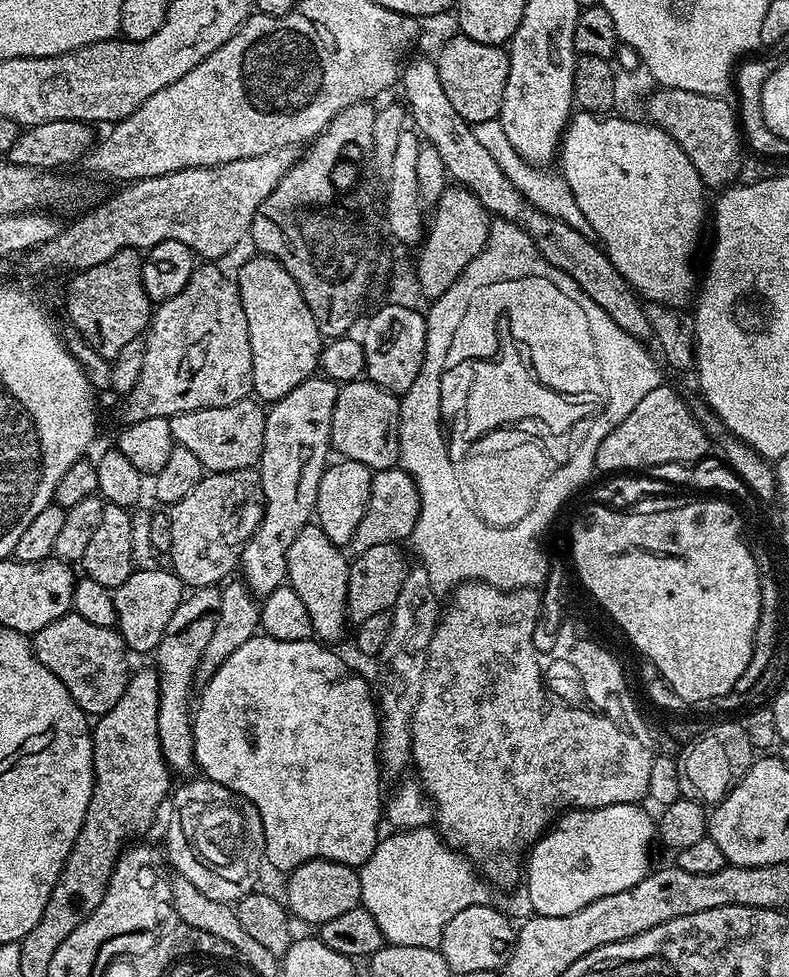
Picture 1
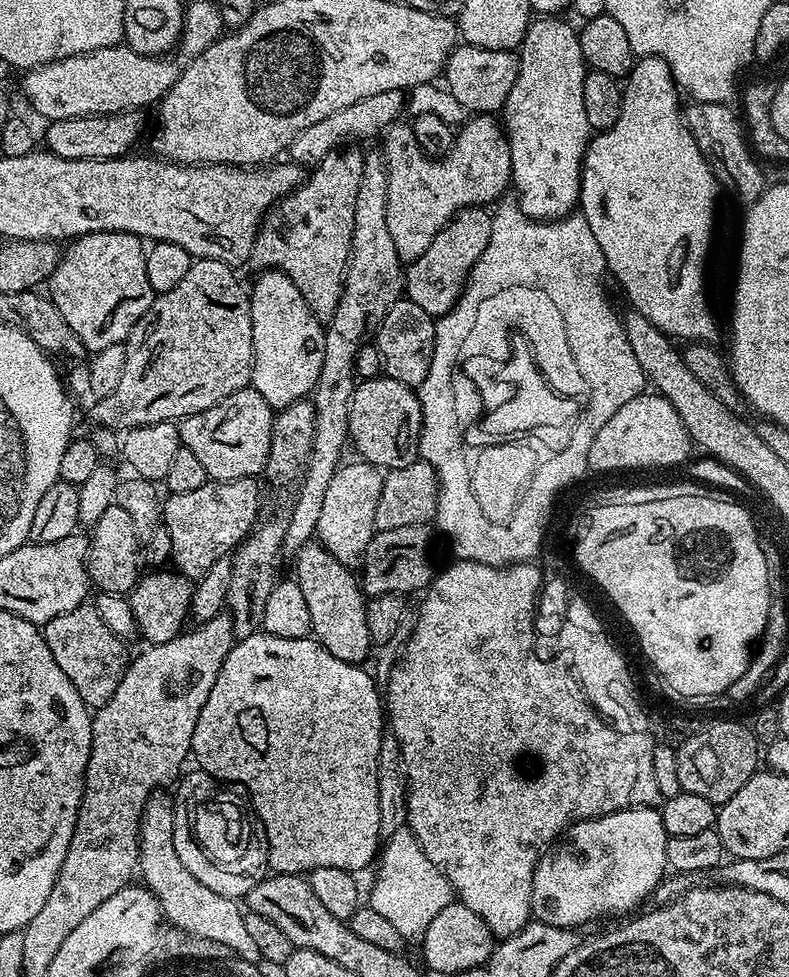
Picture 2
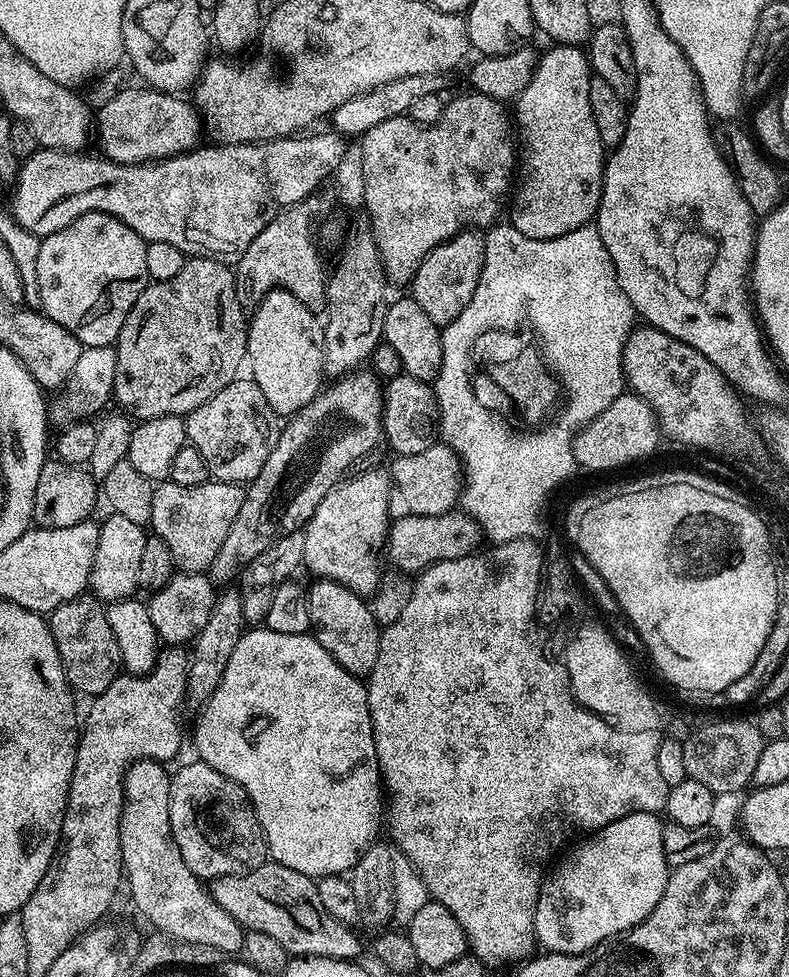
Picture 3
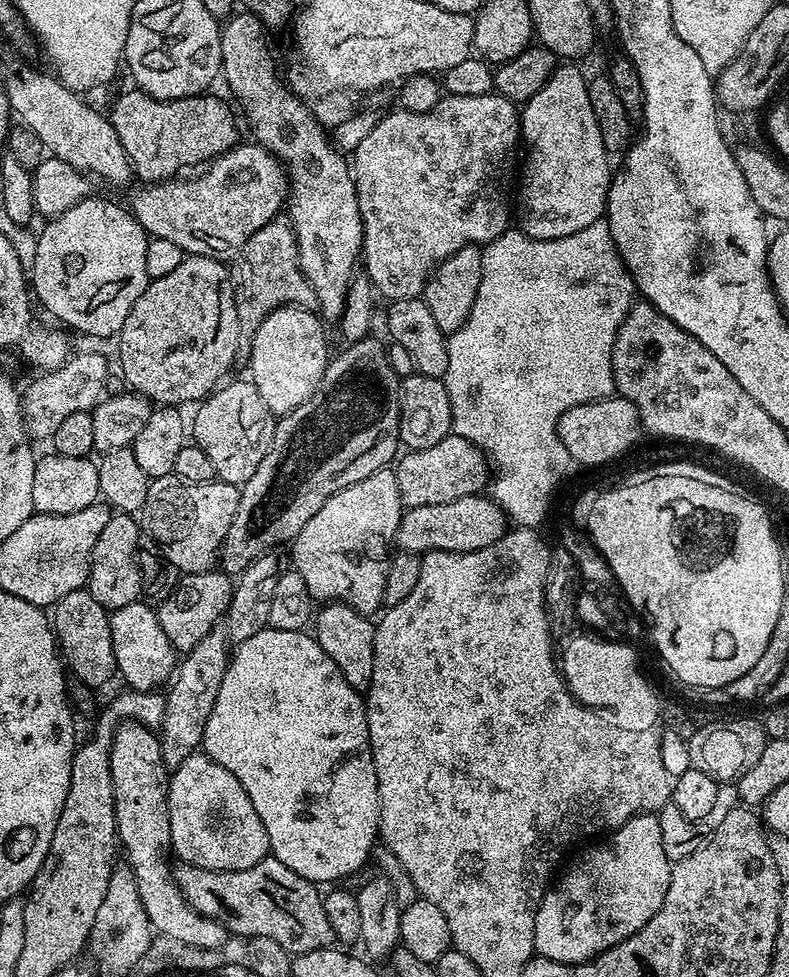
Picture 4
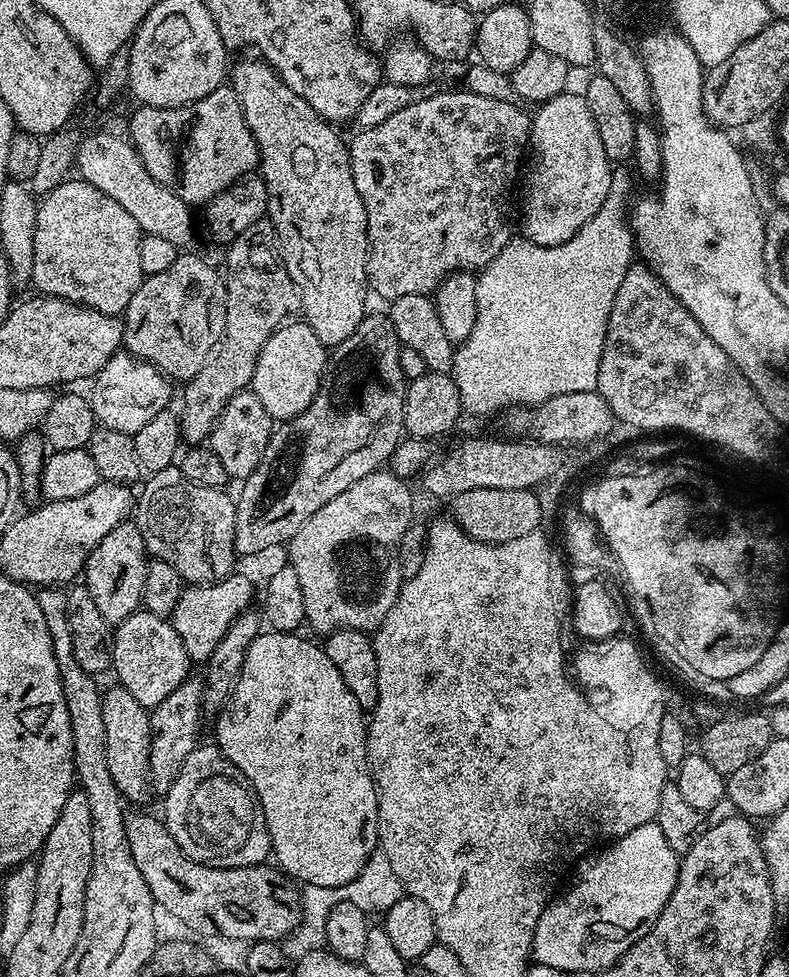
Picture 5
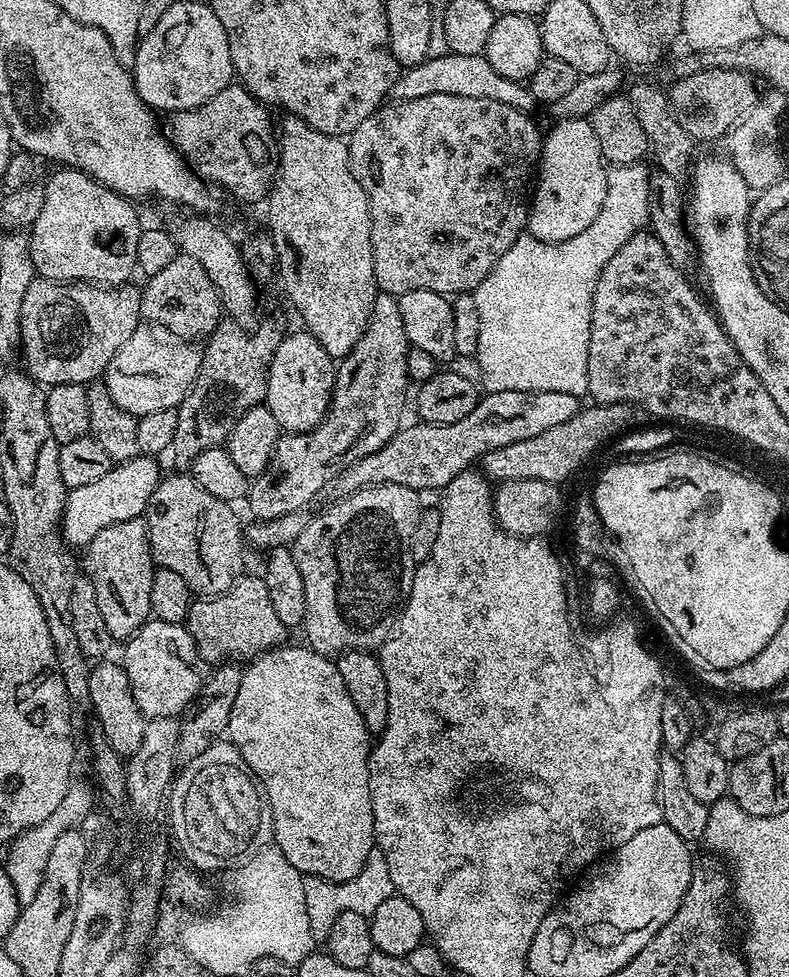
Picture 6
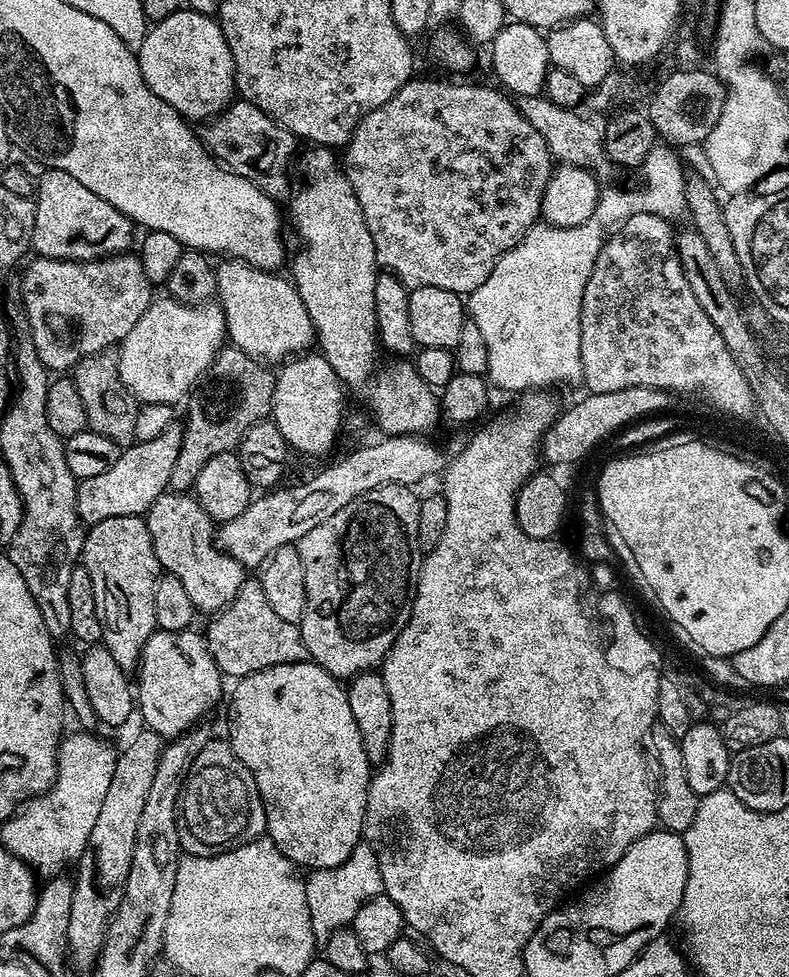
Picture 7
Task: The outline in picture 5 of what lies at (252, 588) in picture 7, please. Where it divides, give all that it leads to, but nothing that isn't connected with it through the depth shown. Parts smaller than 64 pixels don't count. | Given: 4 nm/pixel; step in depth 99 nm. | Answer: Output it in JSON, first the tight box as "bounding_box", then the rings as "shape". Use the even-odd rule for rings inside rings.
{"bounding_box":[170,574,252,662],"shape":[[[233,574],[213,584],[189,584],[178,598],[178,606],[174,606],[170,623],[178,630],[178,638],[182,638],[182,646],[186,646],[186,654],[194,662],[206,662],[210,654],[214,654],[214,646],[222,642],[222,634],[230,630],[230,626],[240,613],[249,607],[252,600],[252,580],[248,576]]]}

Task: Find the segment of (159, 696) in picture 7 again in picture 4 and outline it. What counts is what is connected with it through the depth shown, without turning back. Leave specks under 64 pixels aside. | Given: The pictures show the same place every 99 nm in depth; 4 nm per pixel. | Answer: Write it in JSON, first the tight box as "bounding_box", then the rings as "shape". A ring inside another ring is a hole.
{"bounding_box":[108,602,178,692],"shape":[[[148,602],[113,608],[108,621],[110,638],[114,638],[114,658],[119,679],[124,679],[129,689],[141,692],[151,692],[167,685],[178,667],[178,653],[158,622],[156,608]]]}

